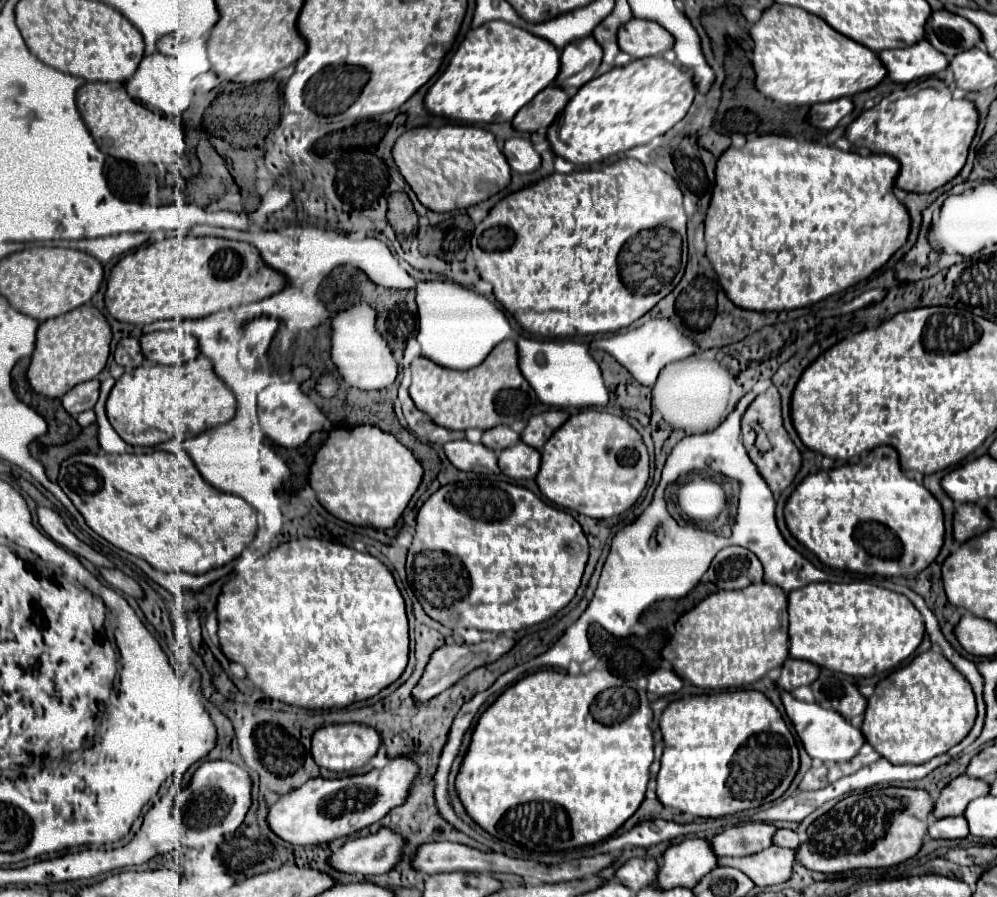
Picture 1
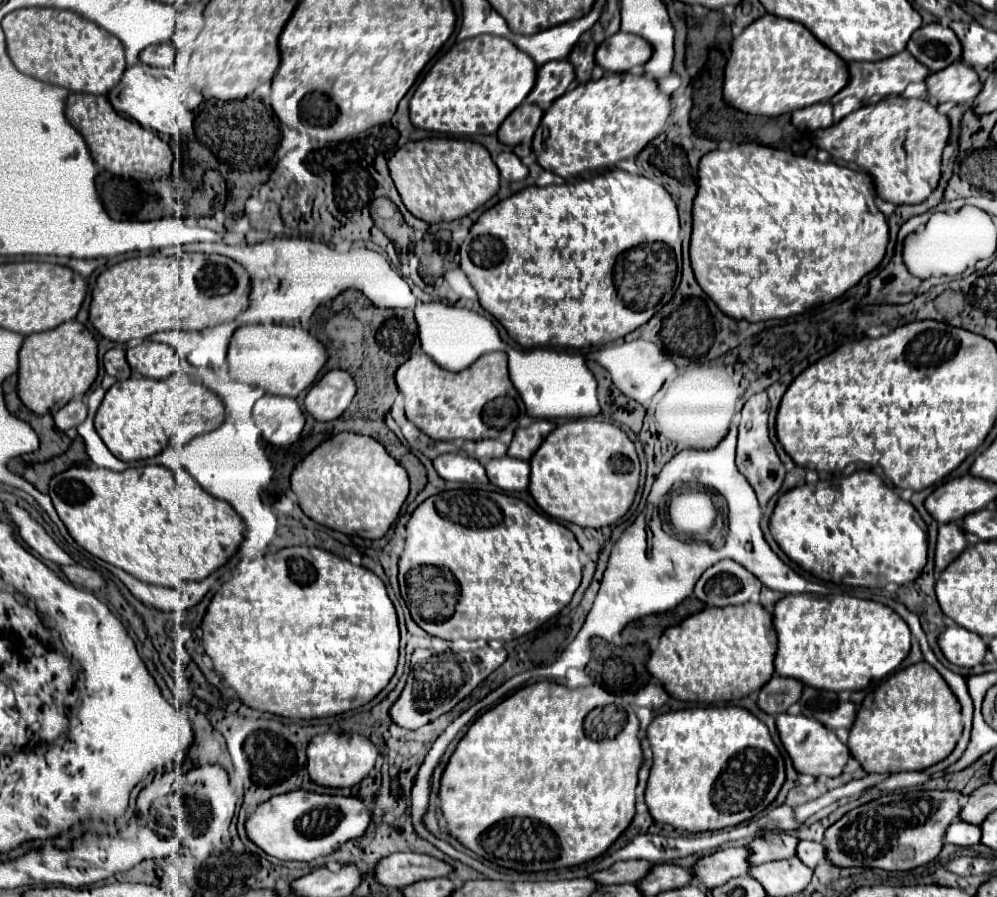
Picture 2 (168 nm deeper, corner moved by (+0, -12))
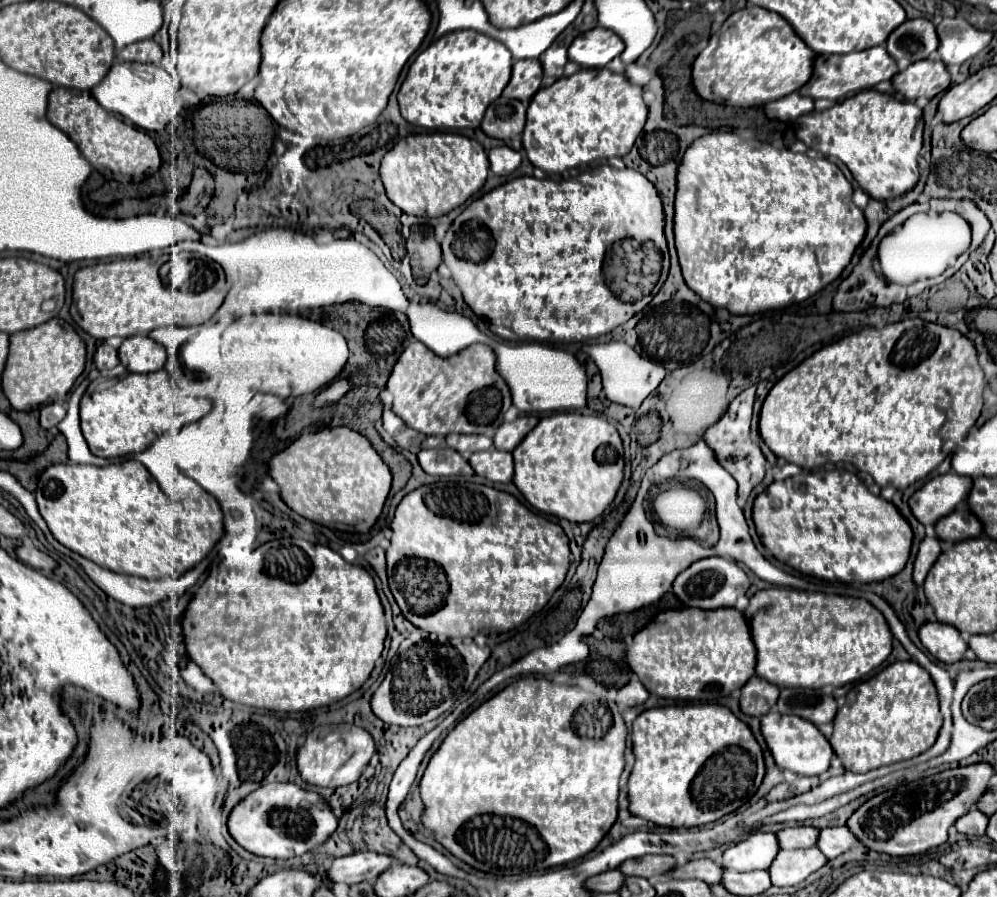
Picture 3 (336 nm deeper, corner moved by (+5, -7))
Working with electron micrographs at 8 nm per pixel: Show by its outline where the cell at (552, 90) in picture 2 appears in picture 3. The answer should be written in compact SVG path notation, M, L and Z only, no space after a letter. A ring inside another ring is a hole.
M523 59L513 65L513 79L509 81L509 87L505 87L503 95L507 99L519 99L529 101L539 89L543 81L543 67L539 59Z

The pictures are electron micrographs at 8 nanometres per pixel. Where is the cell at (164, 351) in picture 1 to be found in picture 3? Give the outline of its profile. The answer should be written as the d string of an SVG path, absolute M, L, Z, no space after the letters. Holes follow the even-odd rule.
M133 335L121 343L119 359L131 373L153 373L165 367L167 351L149 335Z

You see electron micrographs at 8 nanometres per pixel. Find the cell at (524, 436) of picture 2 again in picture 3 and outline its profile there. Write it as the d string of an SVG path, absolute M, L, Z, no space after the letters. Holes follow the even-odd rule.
M521 415L513 423L503 423L495 435L495 447L499 451L513 451L537 423L537 415Z

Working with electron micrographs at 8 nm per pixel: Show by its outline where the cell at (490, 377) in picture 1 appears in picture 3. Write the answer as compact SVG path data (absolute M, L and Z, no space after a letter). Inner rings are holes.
M415 341L411 343L401 357L397 359L389 381L387 389L393 393L393 411L411 427L417 429L425 435L449 435L449 433L483 433L493 437L495 429L503 423L505 411L511 407L511 393L503 377L497 373L495 367L495 351L487 345L471 345L459 355L453 357L439 357L431 349L427 349L423 343Z

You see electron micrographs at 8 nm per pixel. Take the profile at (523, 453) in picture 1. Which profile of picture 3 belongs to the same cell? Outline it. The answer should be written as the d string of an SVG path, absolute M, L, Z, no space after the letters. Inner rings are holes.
M477 451L469 459L475 473L493 483L511 483L513 479L513 457L507 451Z

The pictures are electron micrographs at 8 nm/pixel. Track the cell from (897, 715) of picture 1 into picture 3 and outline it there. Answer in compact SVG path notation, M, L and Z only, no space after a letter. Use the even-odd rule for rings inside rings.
M895 661L871 679L853 685L853 689L847 693L845 705L837 711L833 725L835 731L829 741L833 745L835 755L843 761L847 771L867 773L871 769L897 763L893 759L905 761L925 753L937 741L937 735L943 725L943 715L939 711L939 695L931 675L917 661Z

